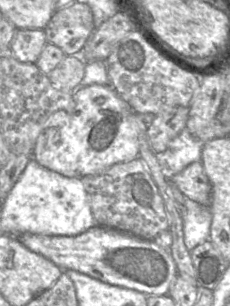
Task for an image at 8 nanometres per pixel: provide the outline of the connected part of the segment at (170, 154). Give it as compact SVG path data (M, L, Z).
M187 129L174 138L167 149L155 154L161 164L166 178L178 174L193 162L200 162L202 158L203 142L195 138Z

